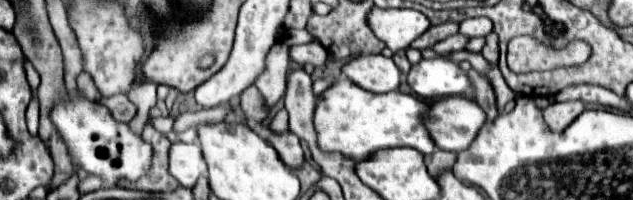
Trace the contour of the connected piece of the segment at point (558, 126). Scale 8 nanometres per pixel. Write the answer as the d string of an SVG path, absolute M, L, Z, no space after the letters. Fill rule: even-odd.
M554 102L542 110L542 118L552 132L562 132L584 112L582 102Z

